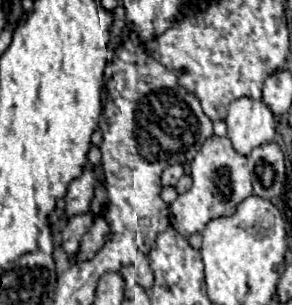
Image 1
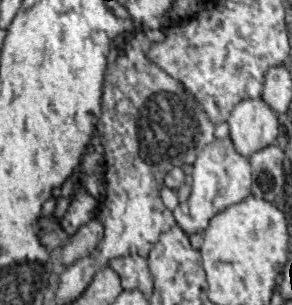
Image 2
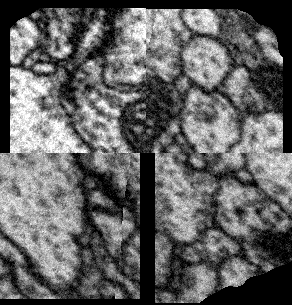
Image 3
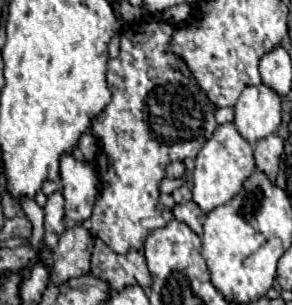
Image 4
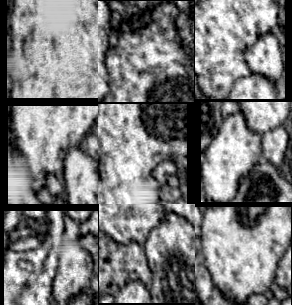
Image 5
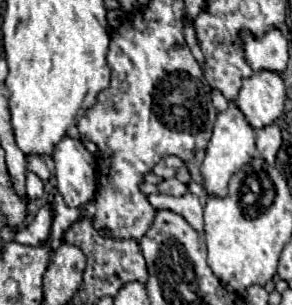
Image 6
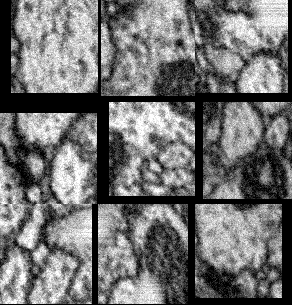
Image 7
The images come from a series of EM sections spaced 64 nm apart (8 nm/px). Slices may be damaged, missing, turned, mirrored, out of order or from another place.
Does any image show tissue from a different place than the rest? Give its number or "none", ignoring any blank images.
none

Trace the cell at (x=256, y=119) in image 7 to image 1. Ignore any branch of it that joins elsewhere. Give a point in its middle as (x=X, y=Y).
(x=221, y=177)

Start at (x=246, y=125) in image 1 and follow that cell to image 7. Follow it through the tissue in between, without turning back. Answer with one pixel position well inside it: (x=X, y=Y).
(x=260, y=85)

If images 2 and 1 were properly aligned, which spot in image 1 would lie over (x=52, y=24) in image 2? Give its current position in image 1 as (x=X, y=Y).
(x=52, y=32)

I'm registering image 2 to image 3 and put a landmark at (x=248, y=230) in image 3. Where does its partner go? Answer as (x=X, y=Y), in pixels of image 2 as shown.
(x=168, y=278)

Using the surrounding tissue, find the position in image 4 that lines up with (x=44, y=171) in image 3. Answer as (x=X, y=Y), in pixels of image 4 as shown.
(x=60, y=110)

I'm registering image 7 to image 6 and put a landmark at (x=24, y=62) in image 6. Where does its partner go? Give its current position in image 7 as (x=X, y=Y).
(x=34, y=53)

